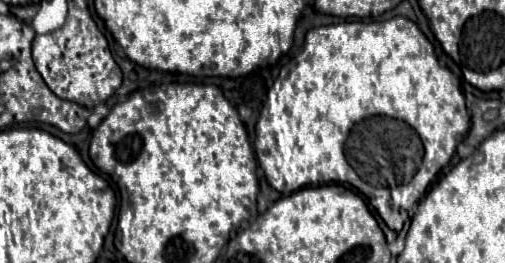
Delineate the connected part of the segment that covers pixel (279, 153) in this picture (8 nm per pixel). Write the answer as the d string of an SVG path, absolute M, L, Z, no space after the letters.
M395 16L389 20L381 20L381 22L369 22L369 24L341 22L341 24L319 26L311 30L305 36L303 50L287 66L283 66L279 74L279 82L281 84L275 92L268 92L261 114L259 114L259 120L257 120L257 126L255 126L255 134L257 134L255 136L255 156L259 160L259 166L265 172L267 182L283 194L292 194L303 186L319 186L319 184L329 184L329 182L351 184L353 188L361 190L361 194L369 200L369 204L375 208L381 220L395 232L403 228L413 204L427 192L427 186L431 184L431 180L451 160L451 156L457 150L459 140L469 130L469 112L465 108L465 98L459 90L459 80L447 68L439 66L431 42L423 36L423 32L411 20L403 16Z

